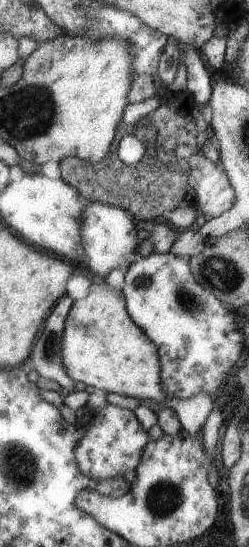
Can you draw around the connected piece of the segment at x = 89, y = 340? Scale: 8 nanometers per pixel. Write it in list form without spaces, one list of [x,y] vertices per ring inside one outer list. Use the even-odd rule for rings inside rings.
[[[105,281],[92,283],[90,293],[85,298],[77,299],[67,315],[61,346],[62,364],[75,382],[93,386],[105,393],[131,396],[140,404],[155,403],[160,408],[155,414],[163,433],[177,436],[182,432],[177,414],[162,405],[170,397],[162,377],[158,346],[130,316],[126,297],[121,292],[116,292]]]

